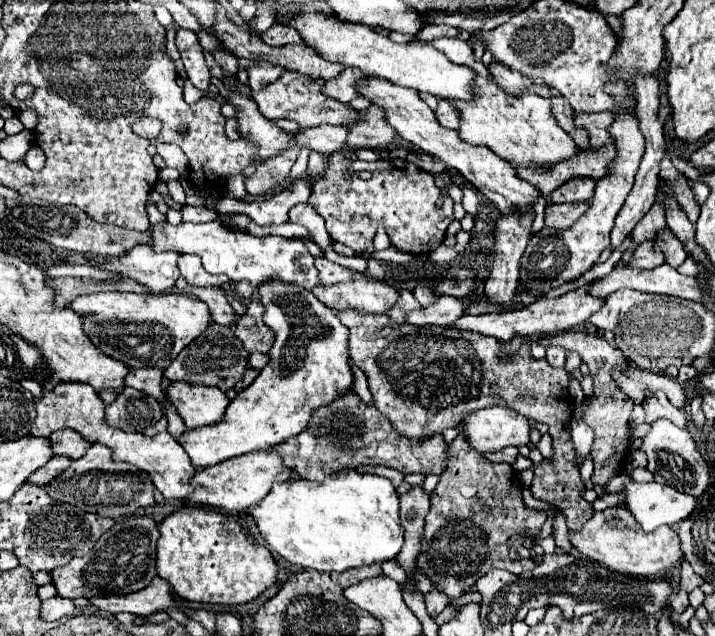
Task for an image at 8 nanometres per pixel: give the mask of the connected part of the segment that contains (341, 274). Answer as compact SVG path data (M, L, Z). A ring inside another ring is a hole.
M316 257L314 263L316 263L316 269L320 271L320 283L322 285L334 285L334 283L350 279L346 267L340 267L340 265L324 259L324 257Z

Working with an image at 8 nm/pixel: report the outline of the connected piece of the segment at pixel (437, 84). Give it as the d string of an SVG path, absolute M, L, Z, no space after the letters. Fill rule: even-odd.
M274 5L272 13L276 23L296 29L308 47L312 47L316 53L320 53L320 57L332 63L342 63L344 67L358 67L366 75L376 75L402 87L426 91L440 99L454 99L454 101L472 99L470 83L476 73L466 65L454 65L444 53L440 53L428 43L412 41L400 45L376 33L372 27L344 23L336 19L336 15L324 13L314 5Z

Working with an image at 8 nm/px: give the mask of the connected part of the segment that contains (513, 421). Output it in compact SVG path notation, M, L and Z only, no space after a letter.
M484 407L484 409L478 409L474 411L472 415L466 415L462 421L462 433L464 437L472 443L472 447L480 453L486 453L486 451L500 451L504 447L520 447L520 445L526 445L530 441L530 421L522 415L518 415L516 411L508 409L508 407Z

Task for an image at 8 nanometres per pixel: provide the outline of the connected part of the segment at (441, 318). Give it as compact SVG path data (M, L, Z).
M438 297L432 305L422 307L418 311L410 311L406 315L406 323L410 325L440 325L440 327L448 327L450 323L454 323L458 317L462 317L464 313L464 305L460 299L456 297Z

